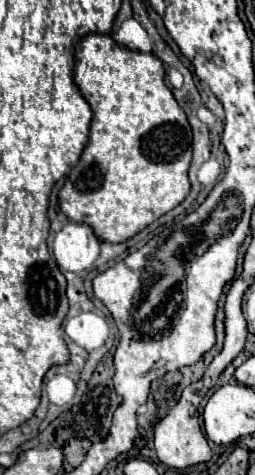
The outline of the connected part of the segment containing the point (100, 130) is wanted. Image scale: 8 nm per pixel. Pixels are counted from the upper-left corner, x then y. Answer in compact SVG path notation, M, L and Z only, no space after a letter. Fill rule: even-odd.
M89 34L75 46L73 80L91 106L93 120L89 142L59 190L59 208L69 220L91 226L99 240L121 244L187 198L191 190L187 178L191 162L191 126L171 90L165 86L163 62L155 54L117 46L107 34Z

